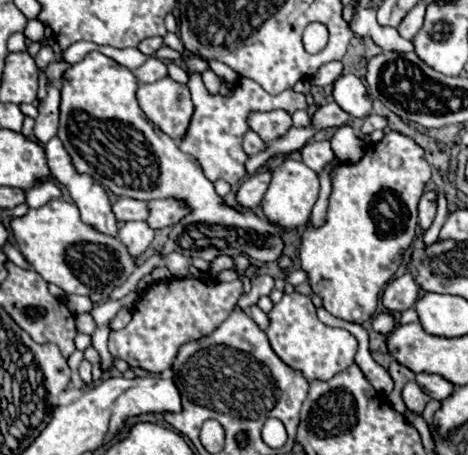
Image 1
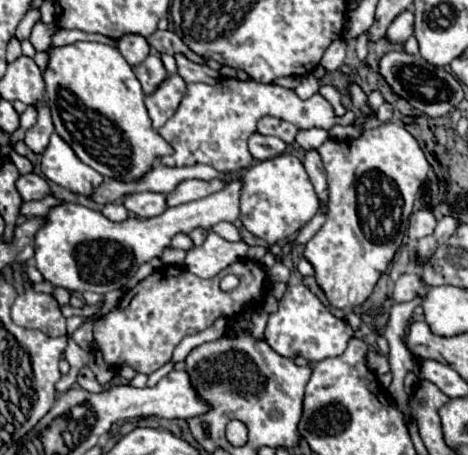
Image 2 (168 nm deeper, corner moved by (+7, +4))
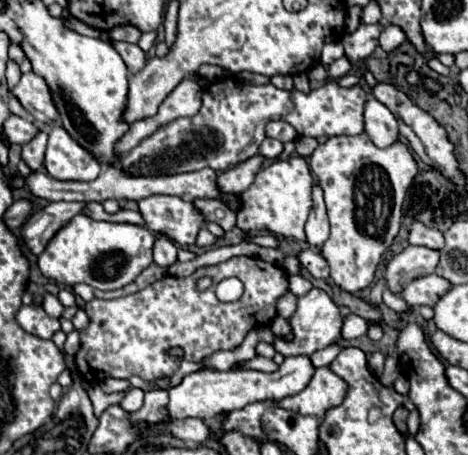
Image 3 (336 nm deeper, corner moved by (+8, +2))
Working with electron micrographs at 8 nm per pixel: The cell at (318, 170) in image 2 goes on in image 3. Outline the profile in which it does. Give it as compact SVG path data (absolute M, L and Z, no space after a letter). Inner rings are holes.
M318 183L312 187L312 197L314 197L314 207L310 211L308 223L306 223L306 241L320 249L320 245L328 239L328 215L326 215L326 205L324 205L324 191Z

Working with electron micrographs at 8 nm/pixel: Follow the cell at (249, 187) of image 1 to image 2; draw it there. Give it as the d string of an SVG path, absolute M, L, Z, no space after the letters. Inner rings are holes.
M233 179L223 191L205 199L169 207L165 213L151 219L129 217L123 223L109 221L101 211L93 211L77 203L63 203L47 213L47 225L43 225L35 235L37 269L43 273L45 281L77 293L95 291L105 295L109 291L123 289L143 263L159 257L161 251L169 247L173 235L181 231L189 233L197 227L211 229L215 223L233 223L239 219L239 197L241 179Z

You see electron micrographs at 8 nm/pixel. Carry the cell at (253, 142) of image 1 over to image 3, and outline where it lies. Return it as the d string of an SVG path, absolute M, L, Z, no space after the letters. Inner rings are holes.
M264 139L262 141L262 145L260 145L260 155L262 157L266 157L266 159L276 159L280 153L282 153L282 143L280 141L276 141L276 139Z

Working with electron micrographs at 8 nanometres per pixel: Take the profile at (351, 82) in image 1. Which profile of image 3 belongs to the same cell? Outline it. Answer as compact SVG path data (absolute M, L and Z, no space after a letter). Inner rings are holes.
M372 93L364 105L364 123L366 135L376 147L388 147L398 139L398 123L394 115L380 101L376 101Z

